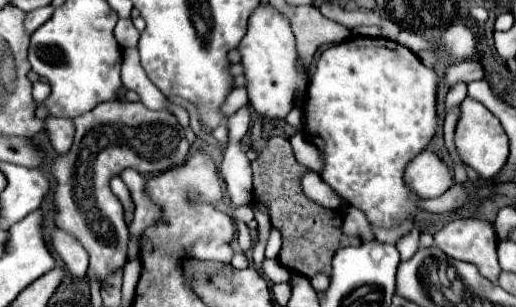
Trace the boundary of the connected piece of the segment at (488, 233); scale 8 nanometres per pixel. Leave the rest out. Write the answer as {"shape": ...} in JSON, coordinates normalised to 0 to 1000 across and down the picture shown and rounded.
{"shape":[[[884,713],[841,765],[841,798],[868,837],[919,857],[953,922],[965,915],[969,863],[961,844],[965,779],[953,733],[938,713]]]}

